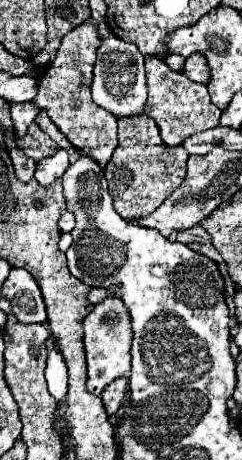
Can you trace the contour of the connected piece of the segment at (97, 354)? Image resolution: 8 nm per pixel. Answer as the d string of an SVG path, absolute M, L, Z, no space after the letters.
M106 296L84 318L84 348L86 348L86 360L88 360L86 388L94 396L100 396L102 390L118 376L130 374L130 368L132 368L132 358L130 358L132 320L130 320L126 304L118 296Z

